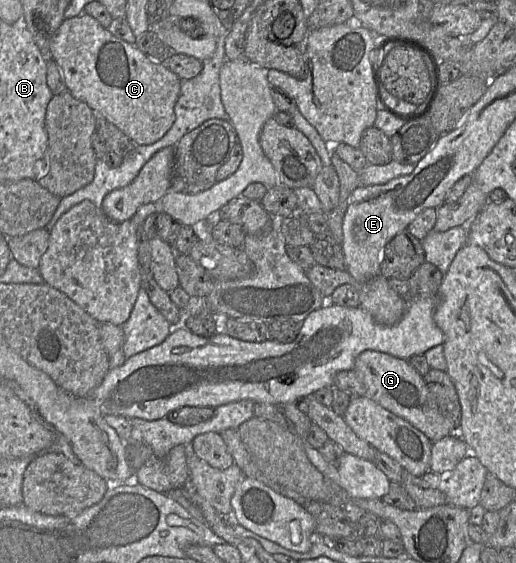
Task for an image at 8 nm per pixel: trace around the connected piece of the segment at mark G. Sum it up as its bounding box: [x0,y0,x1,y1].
[353,350,456,442]

